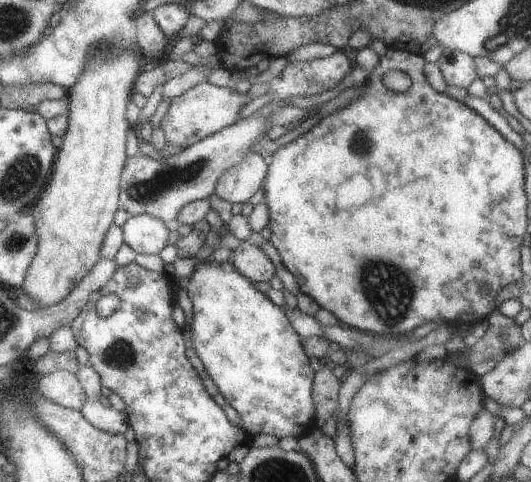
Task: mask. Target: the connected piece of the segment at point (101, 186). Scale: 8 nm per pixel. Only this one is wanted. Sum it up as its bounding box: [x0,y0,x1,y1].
[20,46,141,306]

